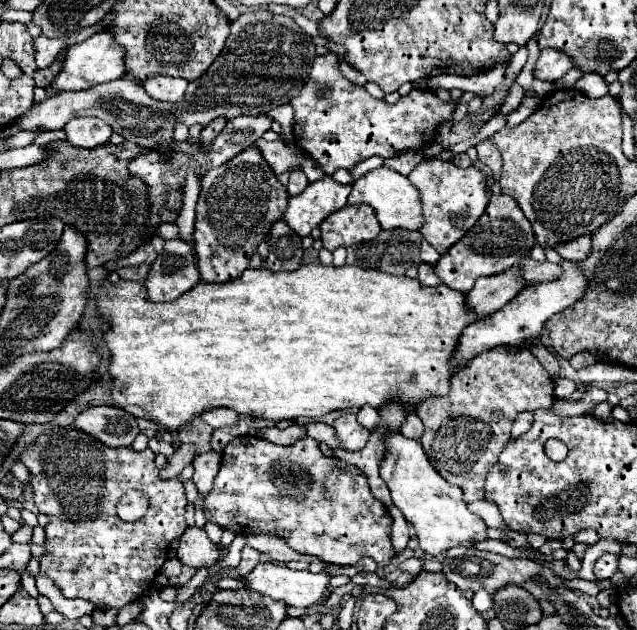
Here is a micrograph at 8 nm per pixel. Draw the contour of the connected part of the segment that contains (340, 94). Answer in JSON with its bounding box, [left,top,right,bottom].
[290,52,454,176]

